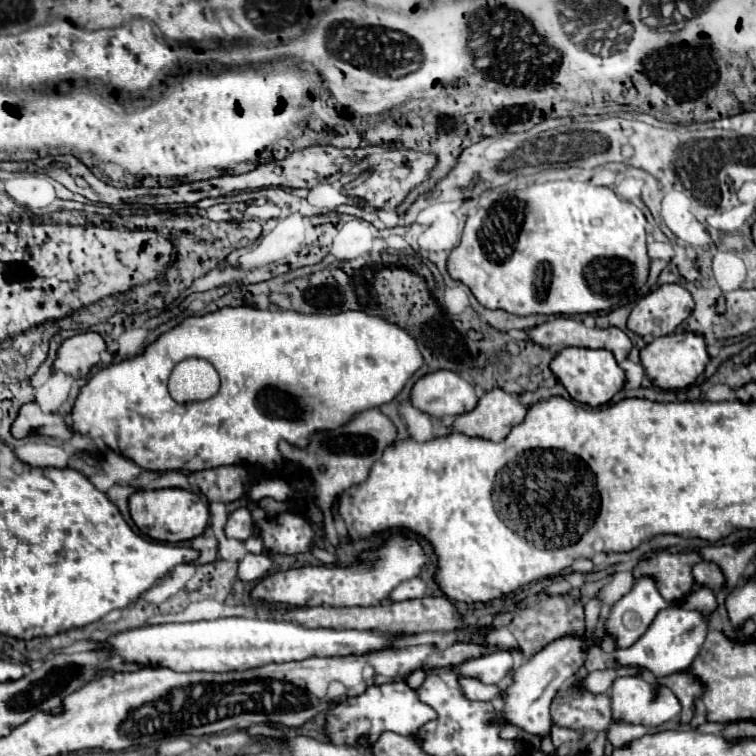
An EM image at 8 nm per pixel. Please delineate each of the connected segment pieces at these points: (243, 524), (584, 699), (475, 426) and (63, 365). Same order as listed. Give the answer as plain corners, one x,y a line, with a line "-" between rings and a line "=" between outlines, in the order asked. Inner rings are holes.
239,507
229,515
227,525
225,525
225,535
231,539
245,541
251,537
251,529
253,529
253,519
251,519
249,509
=
575,685
559,689
553,699
553,721
559,727
599,733
611,723
611,699
601,693
593,695
=
491,389
477,401
473,411
457,415
451,427
469,437
501,441
513,425
523,421
525,413
527,407
523,407
515,395
=
81,333
65,339
57,349
53,371
63,371
73,379
87,377
91,367
99,363
99,355
105,347
107,345
99,333

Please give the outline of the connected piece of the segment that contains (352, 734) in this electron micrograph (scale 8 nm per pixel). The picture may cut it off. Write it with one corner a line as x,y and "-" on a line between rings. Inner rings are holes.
399,681
371,687
367,689
367,693
335,705
335,709
331,709
327,717
327,733
335,745
357,745
359,735
379,737
383,729
391,729
395,733
411,737
421,725
431,719
435,719
435,711
415,697
415,689
411,689
405,681

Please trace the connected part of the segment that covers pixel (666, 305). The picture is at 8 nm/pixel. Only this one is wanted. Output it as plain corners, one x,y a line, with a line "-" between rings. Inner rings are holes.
661,285
643,297
627,319
627,329
641,337
663,337
693,313
693,297
681,285

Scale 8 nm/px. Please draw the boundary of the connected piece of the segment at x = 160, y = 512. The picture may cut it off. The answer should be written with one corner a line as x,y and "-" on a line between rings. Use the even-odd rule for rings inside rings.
153,489
153,491
137,491
129,499
129,511
141,533
155,541
179,543
201,535
209,523
209,505
197,491
187,489

